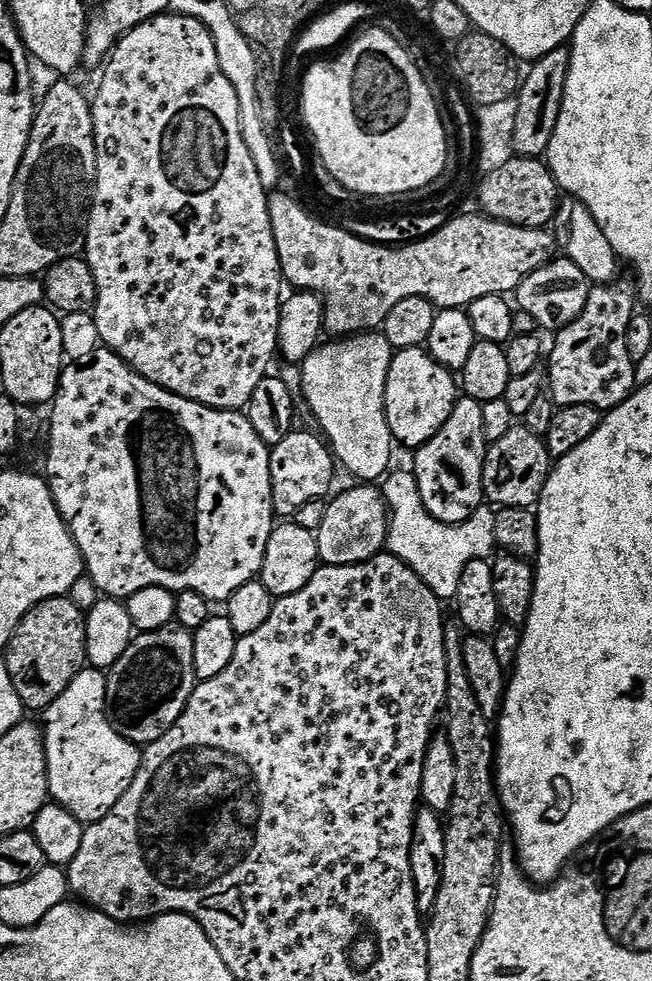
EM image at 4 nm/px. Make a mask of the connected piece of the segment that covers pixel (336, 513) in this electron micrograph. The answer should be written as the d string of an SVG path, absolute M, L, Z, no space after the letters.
M358 486L362 488L352 488L349 492L344 492L341 496L333 495L327 501L328 509L324 512L324 517L320 520L320 525L314 528L316 537L316 555L325 565L335 566L337 564L362 564L369 560L371 556L377 555L376 536L383 537L389 531L389 513L384 513L385 501L382 494L374 489L374 486Z

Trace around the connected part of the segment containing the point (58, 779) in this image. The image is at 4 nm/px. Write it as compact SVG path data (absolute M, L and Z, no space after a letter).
M81 667L70 686L42 712L49 797L85 826L97 824L119 802L140 768L141 749L122 738L108 720L107 685L101 669Z

